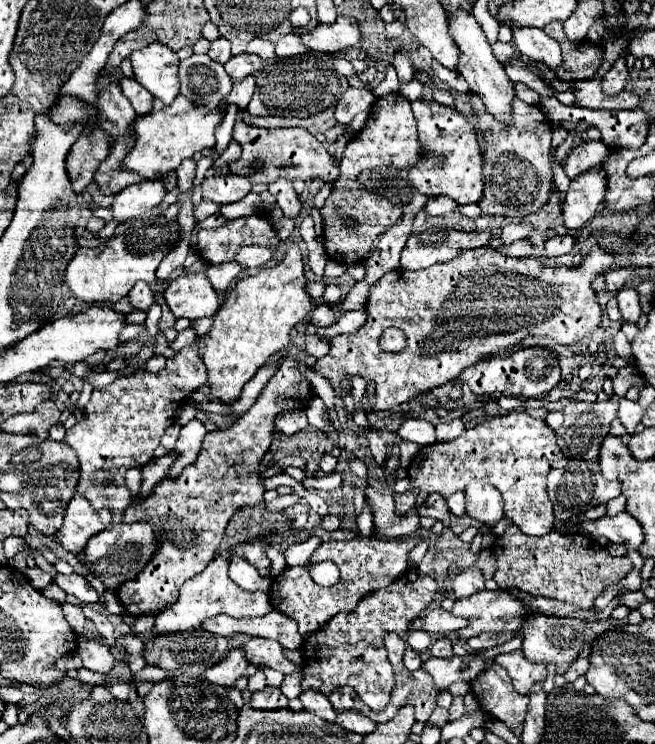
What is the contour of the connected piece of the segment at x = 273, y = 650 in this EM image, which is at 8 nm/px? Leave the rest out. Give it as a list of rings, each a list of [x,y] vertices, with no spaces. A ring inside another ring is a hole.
[[[252,637],[244,645],[244,651],[246,651],[246,659],[250,663],[254,663],[256,667],[266,665],[266,667],[272,667],[272,669],[282,671],[282,673],[298,671],[298,667],[284,657],[284,651],[282,651],[278,641],[262,639],[262,637]]]

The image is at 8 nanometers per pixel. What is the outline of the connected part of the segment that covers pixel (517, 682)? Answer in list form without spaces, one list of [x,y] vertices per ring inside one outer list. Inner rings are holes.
[[[520,651],[496,655],[496,663],[508,671],[508,675],[512,677],[514,689],[522,695],[530,693],[532,683],[546,679],[546,665],[528,661]]]

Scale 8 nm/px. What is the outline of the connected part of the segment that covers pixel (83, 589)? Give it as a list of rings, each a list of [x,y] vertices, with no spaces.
[[[54,573],[52,575],[52,581],[56,585],[60,585],[66,593],[78,597],[82,603],[98,603],[100,597],[98,593],[94,591],[94,587],[78,573],[72,573],[72,575],[60,575],[60,573]]]

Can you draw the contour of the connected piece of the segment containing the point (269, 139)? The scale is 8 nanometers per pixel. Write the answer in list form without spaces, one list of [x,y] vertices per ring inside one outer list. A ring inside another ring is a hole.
[[[238,119],[234,139],[236,143],[240,143],[242,155],[238,161],[232,161],[228,165],[228,171],[246,177],[250,183],[272,183],[278,177],[304,179],[304,181],[318,177],[334,183],[338,177],[338,167],[332,155],[306,129],[260,129],[246,125],[244,121]],[[254,163],[260,163],[260,167],[256,167]]]

